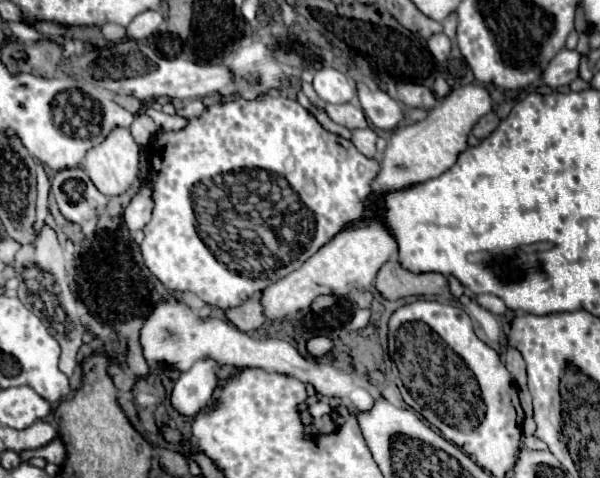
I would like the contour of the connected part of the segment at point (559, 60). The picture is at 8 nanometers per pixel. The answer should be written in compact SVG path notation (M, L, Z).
M563 48L543 70L541 74L541 82L551 86L551 88L559 88L559 86L569 86L577 76L579 76L579 60L581 56L575 50L567 50Z

